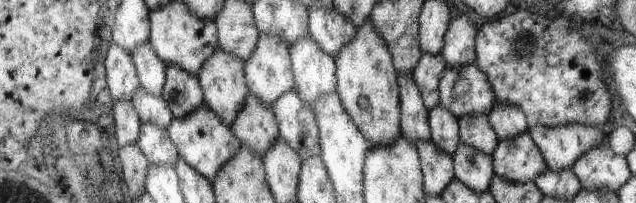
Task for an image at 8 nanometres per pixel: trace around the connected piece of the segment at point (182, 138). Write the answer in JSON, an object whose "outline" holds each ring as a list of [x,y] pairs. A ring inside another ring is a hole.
{"outline":[[[207,102],[184,116],[175,116],[168,129],[181,154],[213,181],[217,179],[222,167],[236,156],[242,146],[233,129]]]}

